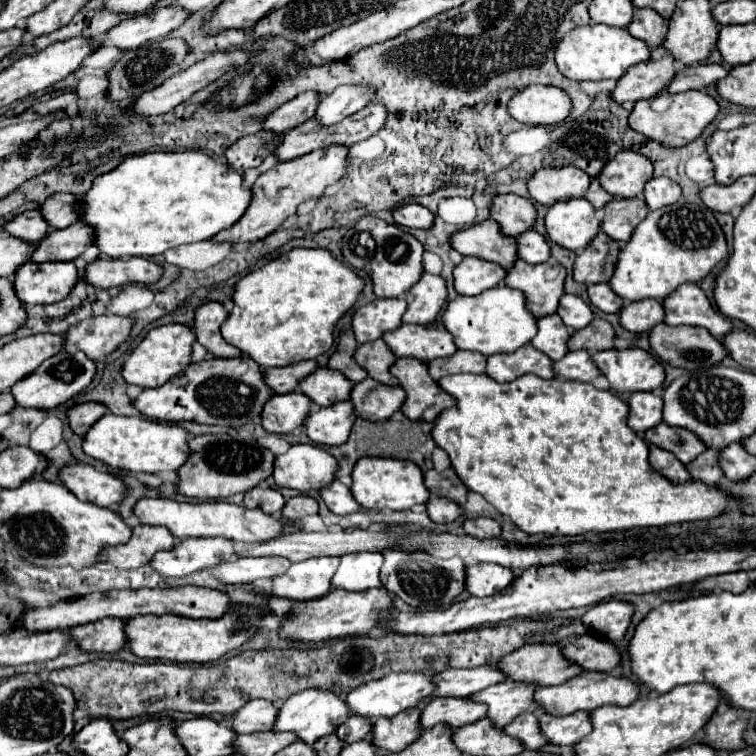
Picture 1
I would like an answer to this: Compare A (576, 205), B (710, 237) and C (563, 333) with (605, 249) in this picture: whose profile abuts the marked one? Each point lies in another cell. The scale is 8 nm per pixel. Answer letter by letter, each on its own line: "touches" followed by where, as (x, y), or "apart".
A: touches (590, 242)
B: touches (615, 264)
C: apart

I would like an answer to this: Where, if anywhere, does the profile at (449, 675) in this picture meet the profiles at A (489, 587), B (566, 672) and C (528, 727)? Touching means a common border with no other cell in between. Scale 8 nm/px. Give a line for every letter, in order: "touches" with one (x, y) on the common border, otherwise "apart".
A: apart
B: touches (501, 671)
C: apart

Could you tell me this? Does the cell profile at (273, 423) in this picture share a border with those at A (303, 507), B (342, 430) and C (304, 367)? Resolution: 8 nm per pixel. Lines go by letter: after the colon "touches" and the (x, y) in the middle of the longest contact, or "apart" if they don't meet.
A: apart
B: touches (306, 418)
C: touches (285, 393)

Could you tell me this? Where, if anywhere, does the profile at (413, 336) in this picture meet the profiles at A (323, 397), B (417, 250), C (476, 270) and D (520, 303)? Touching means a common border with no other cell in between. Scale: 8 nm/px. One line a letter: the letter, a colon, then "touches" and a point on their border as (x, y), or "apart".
A: apart
B: apart
C: apart
D: touches (451, 333)

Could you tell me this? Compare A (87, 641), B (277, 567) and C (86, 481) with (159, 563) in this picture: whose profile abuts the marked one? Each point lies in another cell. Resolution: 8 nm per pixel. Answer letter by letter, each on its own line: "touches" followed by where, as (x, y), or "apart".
A: apart
B: touches (225, 562)
C: apart

